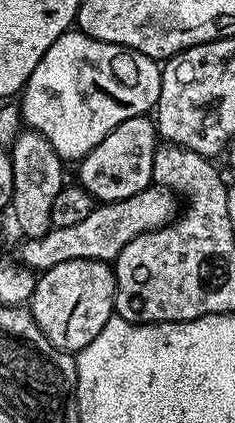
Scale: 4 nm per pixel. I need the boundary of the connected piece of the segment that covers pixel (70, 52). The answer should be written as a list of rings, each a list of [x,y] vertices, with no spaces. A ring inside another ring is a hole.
[[[70,31],[59,35],[51,47],[39,59],[39,67],[31,71],[24,89],[19,94],[21,120],[36,133],[42,133],[55,147],[55,151],[66,162],[76,163],[103,140],[123,119],[144,117],[152,114],[157,108],[161,90],[162,66],[152,57],[143,55],[134,49],[125,49],[115,43],[100,41],[80,31]]]

